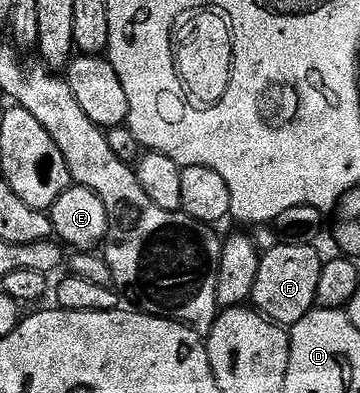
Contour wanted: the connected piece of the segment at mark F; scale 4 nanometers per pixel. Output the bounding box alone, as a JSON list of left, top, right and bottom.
[250,242,324,328]

